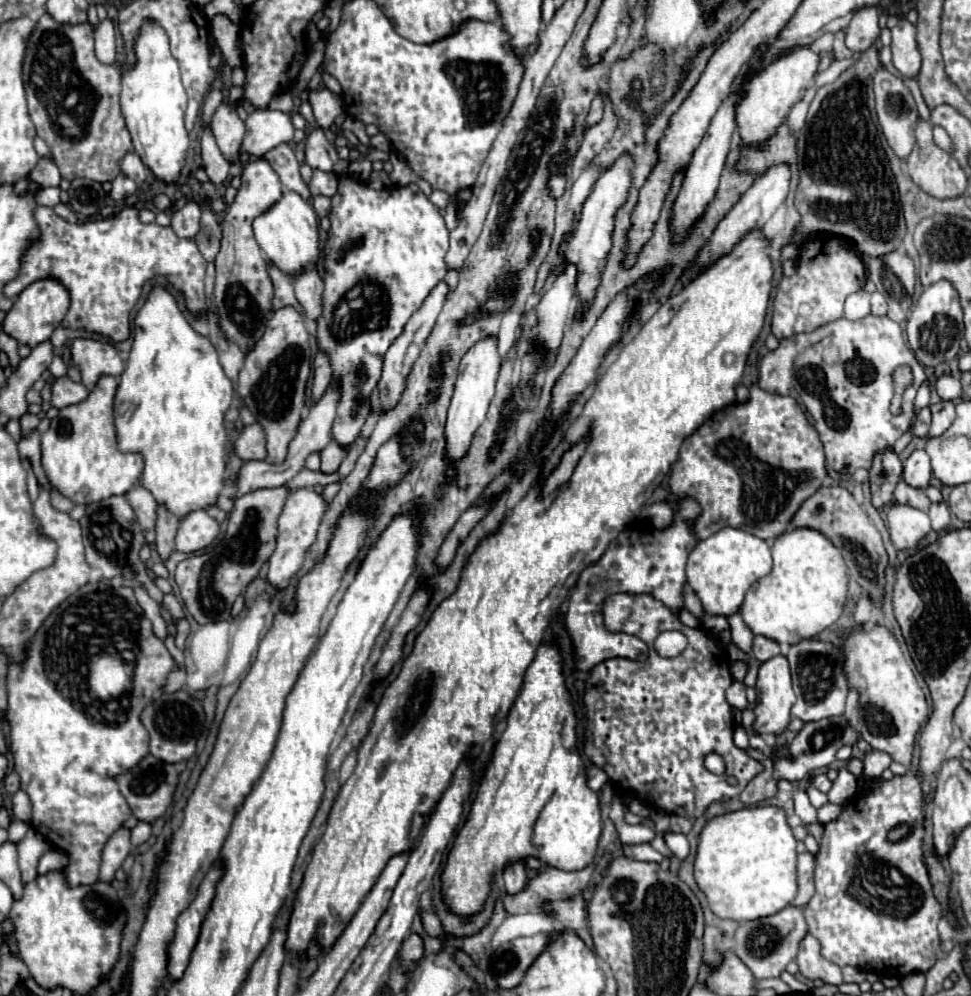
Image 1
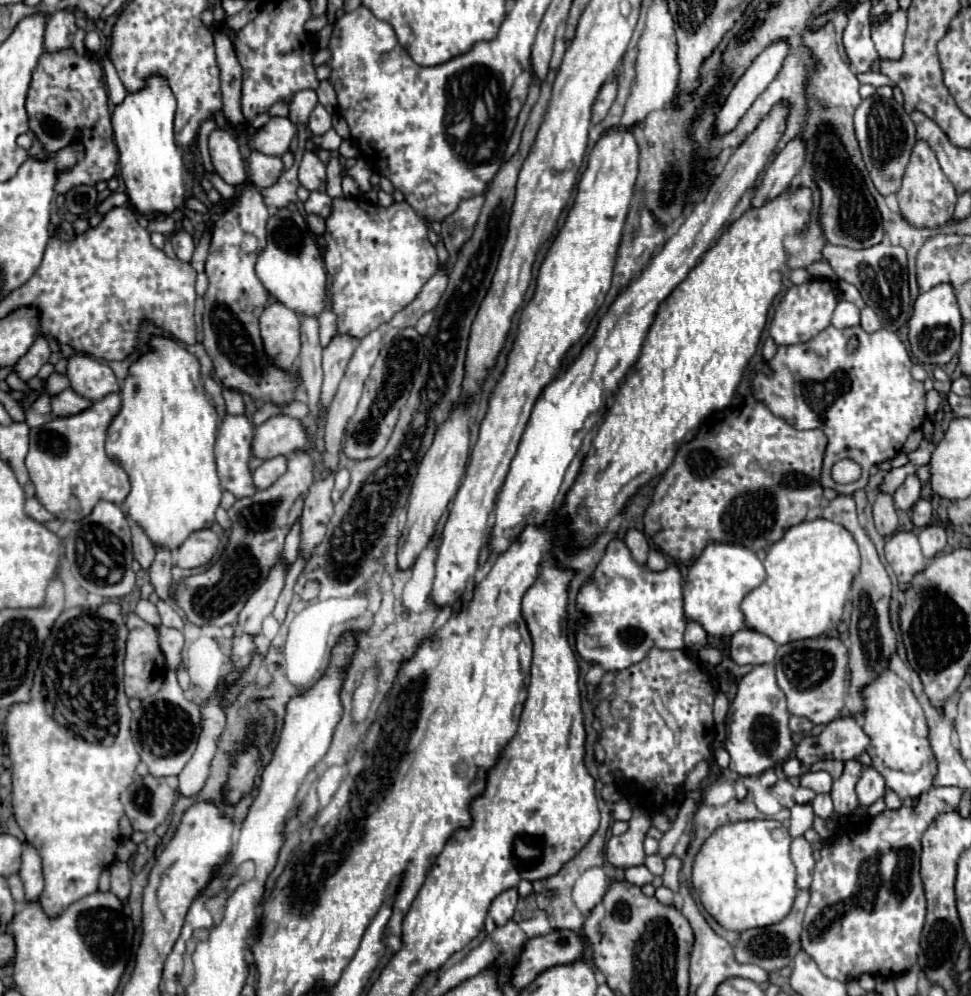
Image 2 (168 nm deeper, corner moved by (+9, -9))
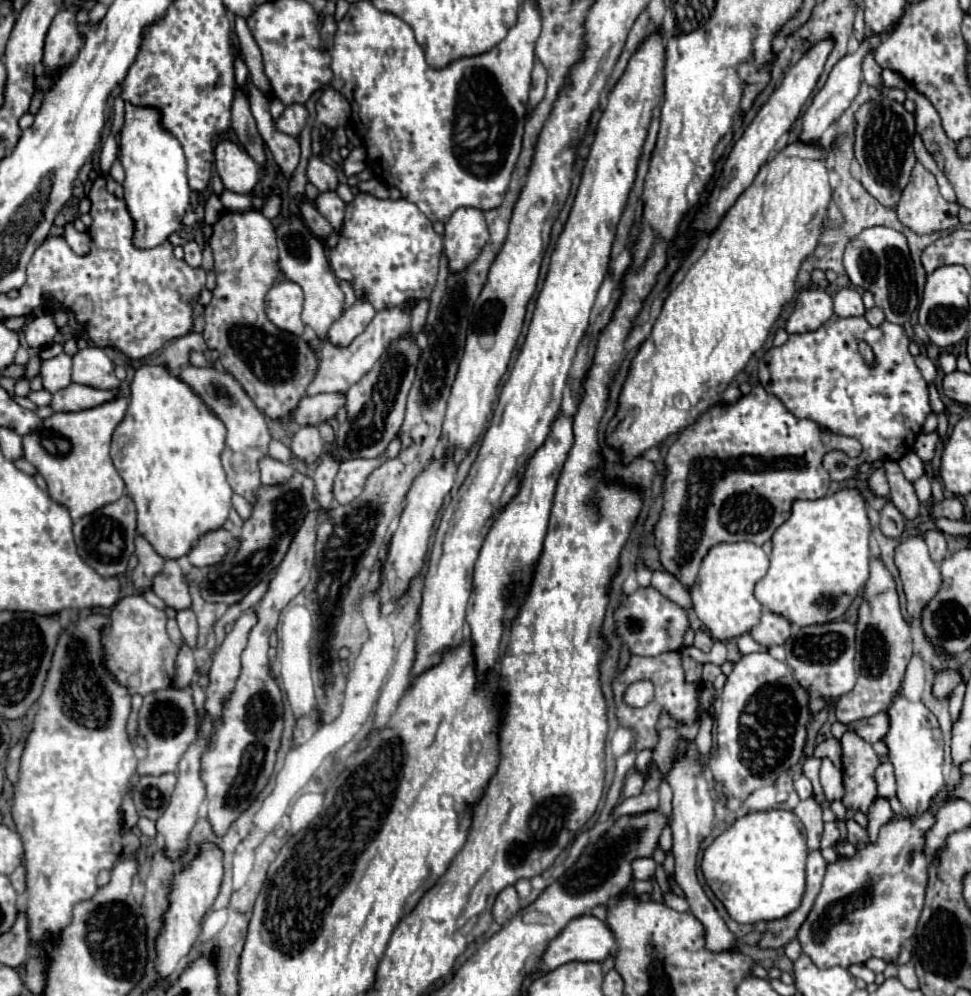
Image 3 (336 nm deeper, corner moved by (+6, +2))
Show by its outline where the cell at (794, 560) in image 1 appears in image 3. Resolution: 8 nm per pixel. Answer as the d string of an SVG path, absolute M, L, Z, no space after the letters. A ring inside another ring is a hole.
M841 489L831 497L815 501L795 501L791 517L773 535L771 567L755 585L755 597L763 609L785 617L793 625L829 623L841 617L867 581L869 557L869 519L865 515L865 499L857 489Z

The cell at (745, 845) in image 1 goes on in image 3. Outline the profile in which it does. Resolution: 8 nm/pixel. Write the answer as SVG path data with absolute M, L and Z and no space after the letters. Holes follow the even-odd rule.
M773 809L759 811L739 817L729 829L725 829L715 841L705 849L701 871L705 883L715 893L715 897L725 905L731 919L737 923L755 923L755 921L771 921L781 919L799 907L803 891L805 891L805 861L807 861L807 845L803 835L803 825L791 811Z

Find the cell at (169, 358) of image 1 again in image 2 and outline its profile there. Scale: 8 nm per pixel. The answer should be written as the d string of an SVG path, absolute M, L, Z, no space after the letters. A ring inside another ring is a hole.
M154 338L152 350L142 354L132 366L122 388L122 408L112 420L106 438L106 454L116 462L130 478L130 494L124 504L128 518L144 526L150 542L176 550L192 532L210 528L214 524L214 512L220 506L222 488L216 474L214 444L218 432L218 412L210 404L202 382L198 360L170 338Z

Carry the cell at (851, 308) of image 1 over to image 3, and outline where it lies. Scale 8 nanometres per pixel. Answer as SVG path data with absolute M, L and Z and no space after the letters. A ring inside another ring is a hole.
M847 287L847 289L837 291L833 301L835 301L835 315L839 315L839 317L855 317L855 315L865 313L861 293L855 287Z

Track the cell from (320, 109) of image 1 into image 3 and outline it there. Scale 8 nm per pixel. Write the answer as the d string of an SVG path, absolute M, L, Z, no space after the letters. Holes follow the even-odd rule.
M325 89L317 101L317 123L327 125L331 129L345 125L349 117L349 103L335 91L335 89Z

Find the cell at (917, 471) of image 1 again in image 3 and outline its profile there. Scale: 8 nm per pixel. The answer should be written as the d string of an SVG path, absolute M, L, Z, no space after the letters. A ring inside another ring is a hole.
M885 461L883 467L891 485L891 501L903 513L905 519L915 519L919 513L919 499L913 489L913 483L905 479L895 461Z

